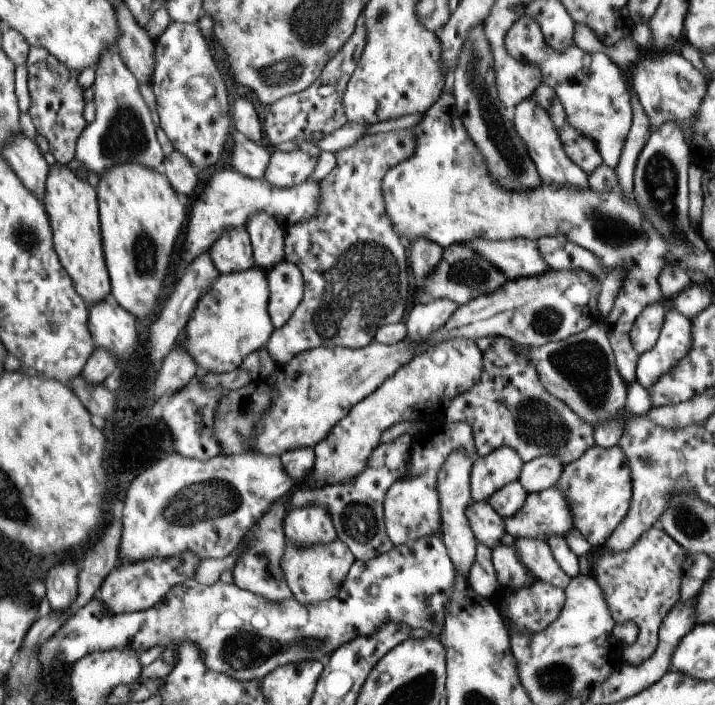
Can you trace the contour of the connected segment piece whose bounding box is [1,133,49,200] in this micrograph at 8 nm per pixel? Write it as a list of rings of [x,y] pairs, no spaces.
[[[22,133],[11,138],[11,142],[1,150],[1,156],[9,168],[17,175],[21,184],[35,198],[43,199],[45,178],[49,165],[45,163],[41,151],[34,140],[29,140]]]

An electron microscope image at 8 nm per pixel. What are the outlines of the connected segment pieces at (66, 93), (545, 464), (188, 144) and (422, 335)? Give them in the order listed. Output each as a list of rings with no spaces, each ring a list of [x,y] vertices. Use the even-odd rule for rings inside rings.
[[[41,46],[28,47],[25,60],[27,70],[27,88],[30,104],[28,114],[36,133],[47,140],[48,150],[53,154],[57,164],[66,165],[76,156],[77,138],[87,122],[83,119],[83,90],[77,82],[78,73],[67,70],[57,58],[53,58]]]
[[[540,456],[524,462],[517,482],[523,486],[526,493],[536,493],[555,486],[564,464],[559,462],[557,456]]]
[[[169,21],[161,35],[153,40],[153,56],[149,84],[161,130],[174,150],[183,154],[196,170],[213,166],[223,152],[227,136],[233,131],[223,78],[198,27]]]
[[[447,298],[426,300],[415,304],[405,316],[407,340],[411,344],[425,342],[435,330],[441,328],[458,306]]]

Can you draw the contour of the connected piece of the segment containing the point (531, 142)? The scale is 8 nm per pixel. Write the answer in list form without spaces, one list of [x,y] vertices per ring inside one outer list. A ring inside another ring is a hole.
[[[530,95],[525,100],[517,102],[515,106],[511,109],[511,120],[513,123],[515,133],[521,138],[525,150],[535,170],[537,171],[537,176],[542,184],[553,184],[553,186],[575,186],[575,188],[588,188],[587,184],[587,175],[584,172],[581,172],[577,168],[576,164],[573,164],[565,151],[562,149],[561,141],[559,140],[547,112],[537,106],[533,102],[533,96]]]

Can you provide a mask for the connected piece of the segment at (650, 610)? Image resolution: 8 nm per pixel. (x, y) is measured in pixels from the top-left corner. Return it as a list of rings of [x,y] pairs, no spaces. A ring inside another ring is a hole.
[[[658,525],[651,526],[639,540],[625,552],[601,552],[593,557],[593,568],[586,573],[595,578],[605,598],[614,624],[633,622],[637,625],[637,638],[633,644],[623,646],[624,662],[637,666],[647,660],[658,642],[658,628],[663,616],[679,600],[681,562],[685,551]]]

